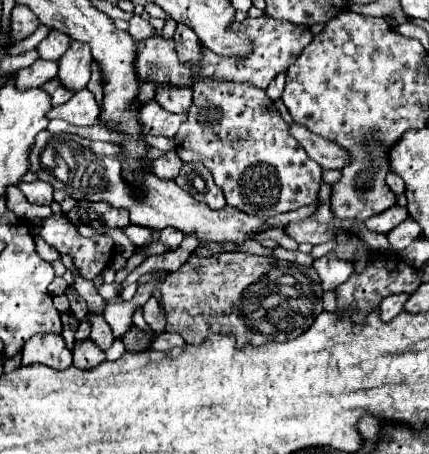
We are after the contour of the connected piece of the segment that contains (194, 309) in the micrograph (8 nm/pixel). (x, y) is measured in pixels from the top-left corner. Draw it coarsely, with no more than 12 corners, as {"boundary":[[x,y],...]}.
{"boundary":[[192,256],[162,284],[166,332],[286,342],[322,312],[316,270]]}

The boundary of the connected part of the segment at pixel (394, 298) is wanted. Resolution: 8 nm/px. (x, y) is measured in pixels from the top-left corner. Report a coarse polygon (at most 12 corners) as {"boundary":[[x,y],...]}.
{"boundary":[[410,294],[386,296],[380,302],[380,316],[388,322],[404,310]]}

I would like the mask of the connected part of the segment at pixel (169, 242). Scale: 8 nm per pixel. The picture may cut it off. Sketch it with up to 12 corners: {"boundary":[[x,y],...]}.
{"boundary":[[174,228],[160,232],[160,242],[170,250],[178,248],[184,234]]}

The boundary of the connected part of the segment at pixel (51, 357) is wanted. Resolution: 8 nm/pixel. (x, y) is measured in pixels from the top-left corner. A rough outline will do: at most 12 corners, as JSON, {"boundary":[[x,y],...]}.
{"boundary":[[36,334],[22,348],[22,364],[56,370],[72,364],[58,334]]}

